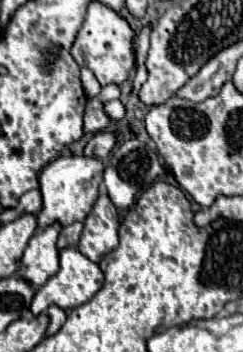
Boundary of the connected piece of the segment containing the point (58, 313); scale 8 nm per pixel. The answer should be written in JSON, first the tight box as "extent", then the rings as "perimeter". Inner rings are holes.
{"extent":[45,305,65,335],"perimeter":[[[51,305],[47,309],[47,313],[49,313],[49,321],[51,323],[49,323],[49,329],[47,329],[45,335],[55,335],[61,329],[61,325],[65,323],[65,311],[61,307],[57,307],[57,305]]]}

